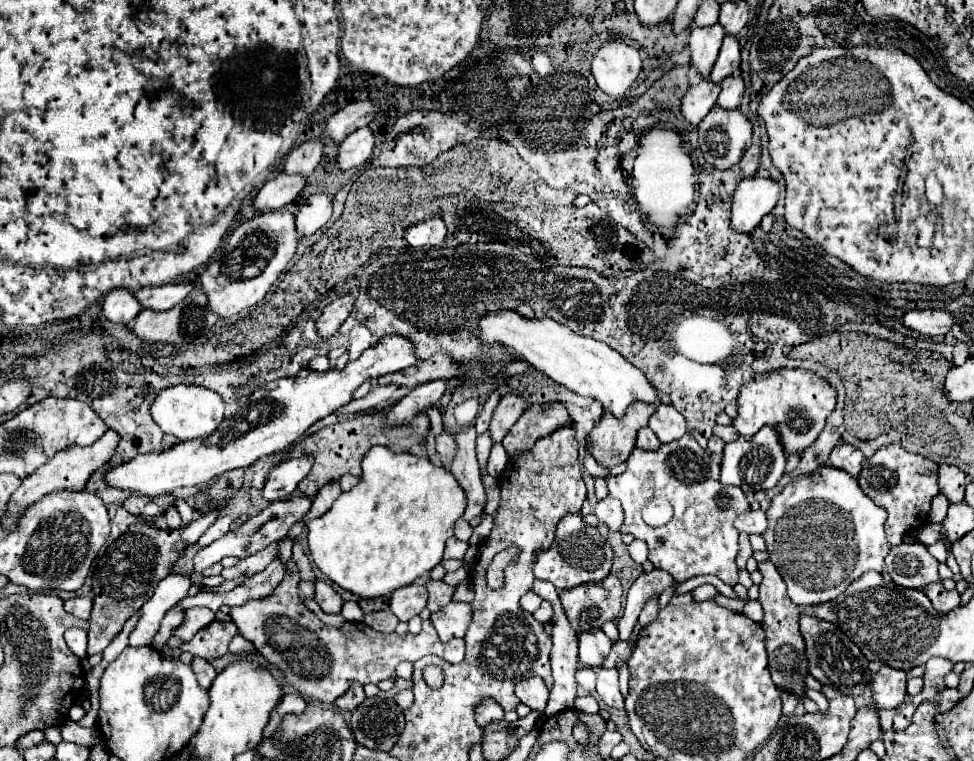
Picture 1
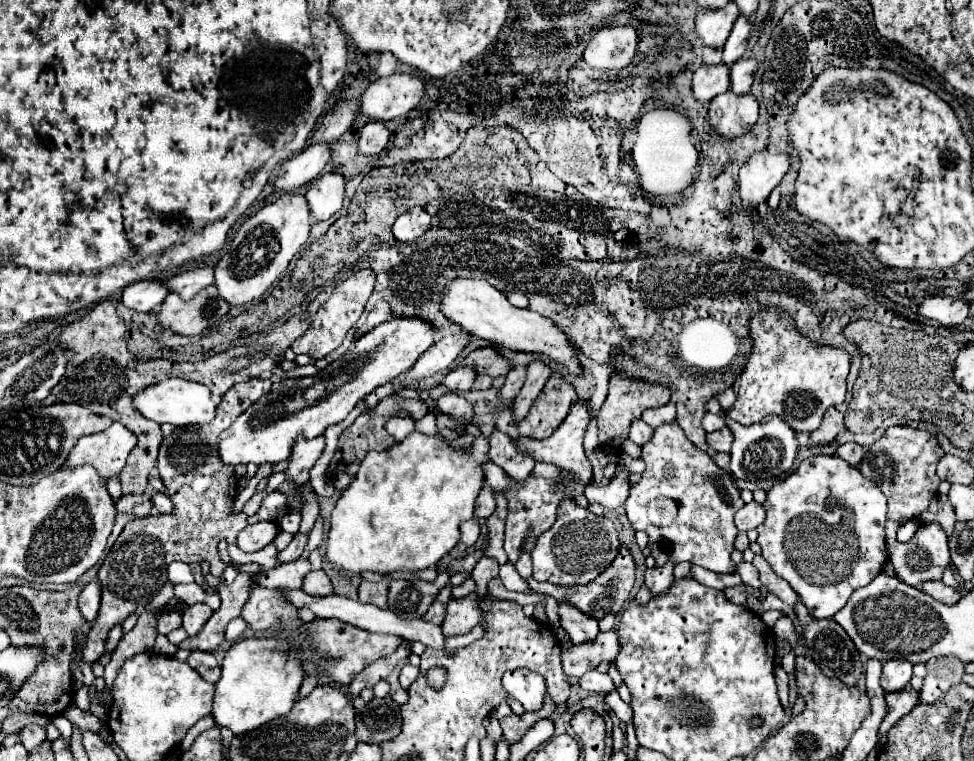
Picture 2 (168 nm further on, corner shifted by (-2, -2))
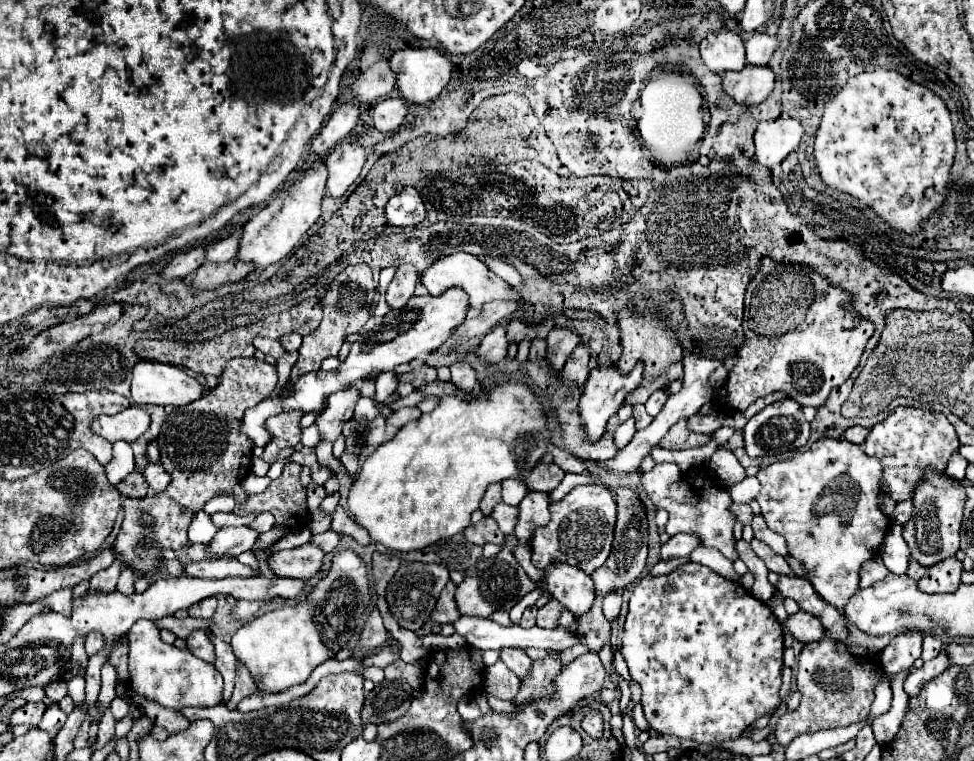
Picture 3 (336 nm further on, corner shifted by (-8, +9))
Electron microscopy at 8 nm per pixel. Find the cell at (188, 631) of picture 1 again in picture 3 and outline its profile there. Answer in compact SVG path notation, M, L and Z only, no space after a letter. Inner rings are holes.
M207 597L205 601L199 601L197 605L191 605L189 607L189 615L207 619L207 617L211 617L215 613L215 607L217 607L217 599L215 597Z

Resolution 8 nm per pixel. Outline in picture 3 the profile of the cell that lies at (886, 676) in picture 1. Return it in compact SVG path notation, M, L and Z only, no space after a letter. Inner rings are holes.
M899 633L891 639L891 643L881 651L881 665L887 675L895 675L899 671L911 671L915 659L921 657L921 641L919 633Z

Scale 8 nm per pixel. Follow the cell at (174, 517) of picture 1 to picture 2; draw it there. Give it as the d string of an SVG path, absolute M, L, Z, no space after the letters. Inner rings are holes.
M155 492L151 496L151 502L153 502L155 512L159 512L159 514L167 514L167 512L173 510L173 502L169 500L169 496L165 492Z

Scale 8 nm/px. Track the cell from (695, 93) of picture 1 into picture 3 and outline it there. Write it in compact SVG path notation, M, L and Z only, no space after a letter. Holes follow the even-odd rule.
M731 31L711 33L701 41L701 59L717 75L741 71L745 67L745 45L741 37Z

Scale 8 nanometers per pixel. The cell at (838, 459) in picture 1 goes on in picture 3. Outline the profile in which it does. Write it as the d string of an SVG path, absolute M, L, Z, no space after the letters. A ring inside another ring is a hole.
M853 425L845 431L845 439L851 443L857 443L857 445L861 445L867 439L867 435L869 435L869 429L865 429L861 425Z

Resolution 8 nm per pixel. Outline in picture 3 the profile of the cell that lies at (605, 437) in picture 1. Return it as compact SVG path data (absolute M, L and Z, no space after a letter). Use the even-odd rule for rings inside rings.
M623 309L619 313L619 331L621 331L621 347L623 347L623 355L617 363L619 371L623 375L627 375L639 361L645 365L645 371L643 371L643 381L637 389L633 389L627 397L625 397L625 403L629 405L637 405L637 403L645 403L649 399L651 393L655 393L657 389L665 389L671 381L675 379L681 379L683 377L683 365L681 365L681 345L679 341L667 331L667 325L659 319L653 319L651 315L645 315L643 313L637 313L633 309Z

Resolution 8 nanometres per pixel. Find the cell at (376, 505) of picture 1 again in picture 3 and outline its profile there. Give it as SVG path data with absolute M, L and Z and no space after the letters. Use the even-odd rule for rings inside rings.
M513 381L489 389L487 395L487 399L479 401L463 401L453 395L441 397L435 411L401 427L391 441L379 445L365 459L359 473L355 473L347 505L353 519L369 531L371 541L407 553L463 533L489 483L525 477L541 461L549 445L549 435L537 395Z

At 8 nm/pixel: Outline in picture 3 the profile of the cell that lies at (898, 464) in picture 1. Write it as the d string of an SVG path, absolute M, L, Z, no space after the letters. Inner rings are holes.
M897 407L885 421L871 429L865 441L865 453L877 457L883 465L881 491L885 491L895 503L913 497L917 485L923 481L925 471L943 473L957 447L957 433L943 413L915 407Z

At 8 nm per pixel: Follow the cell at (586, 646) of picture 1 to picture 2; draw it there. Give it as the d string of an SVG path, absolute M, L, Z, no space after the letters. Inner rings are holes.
M559 604L557 614L561 620L561 626L567 630L573 644L597 638L597 634L599 634L597 620L579 612L579 608L575 608L573 604Z

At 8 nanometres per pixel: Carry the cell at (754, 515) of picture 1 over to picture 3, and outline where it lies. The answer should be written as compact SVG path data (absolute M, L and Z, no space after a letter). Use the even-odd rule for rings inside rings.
M747 477L745 481L741 481L741 483L737 483L737 485L733 485L729 489L731 499L735 503L745 503L745 505L749 505L751 501L755 501L757 495L759 495L759 491L761 491L761 483L757 481L757 477Z

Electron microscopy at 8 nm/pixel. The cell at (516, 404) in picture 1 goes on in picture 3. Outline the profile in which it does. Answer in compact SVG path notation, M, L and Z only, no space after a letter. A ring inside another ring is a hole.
M555 327L551 329L551 333L547 335L547 363L549 363L549 373L555 375L563 369L567 357L571 355L571 351L579 345L579 335L575 335L569 329L561 329Z

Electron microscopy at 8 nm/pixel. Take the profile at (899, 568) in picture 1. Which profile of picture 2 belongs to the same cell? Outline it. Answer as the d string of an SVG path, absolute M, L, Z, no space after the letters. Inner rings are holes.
M929 522L929 524L919 526L915 536L905 544L897 542L895 532L887 534L887 552L889 552L889 558L891 558L893 566L895 566L897 578L907 582L909 586L919 586L919 584L927 582L927 580L941 580L943 570L951 564L947 534L937 522Z

